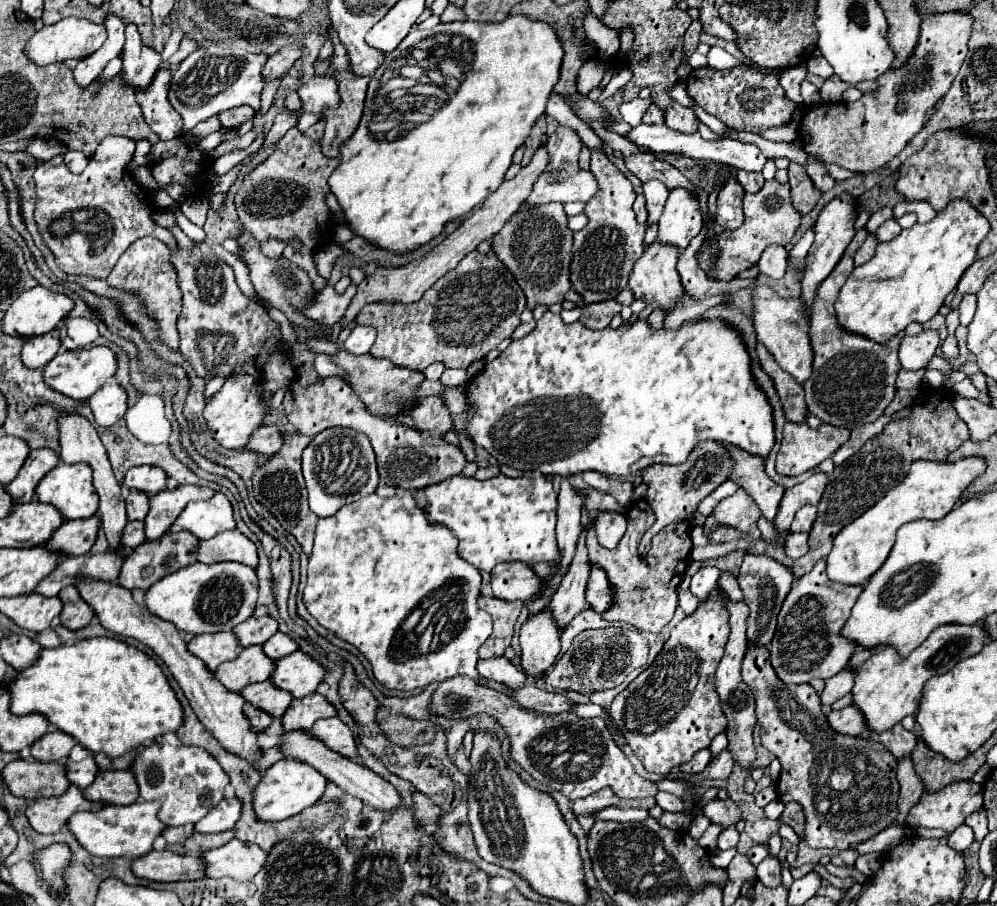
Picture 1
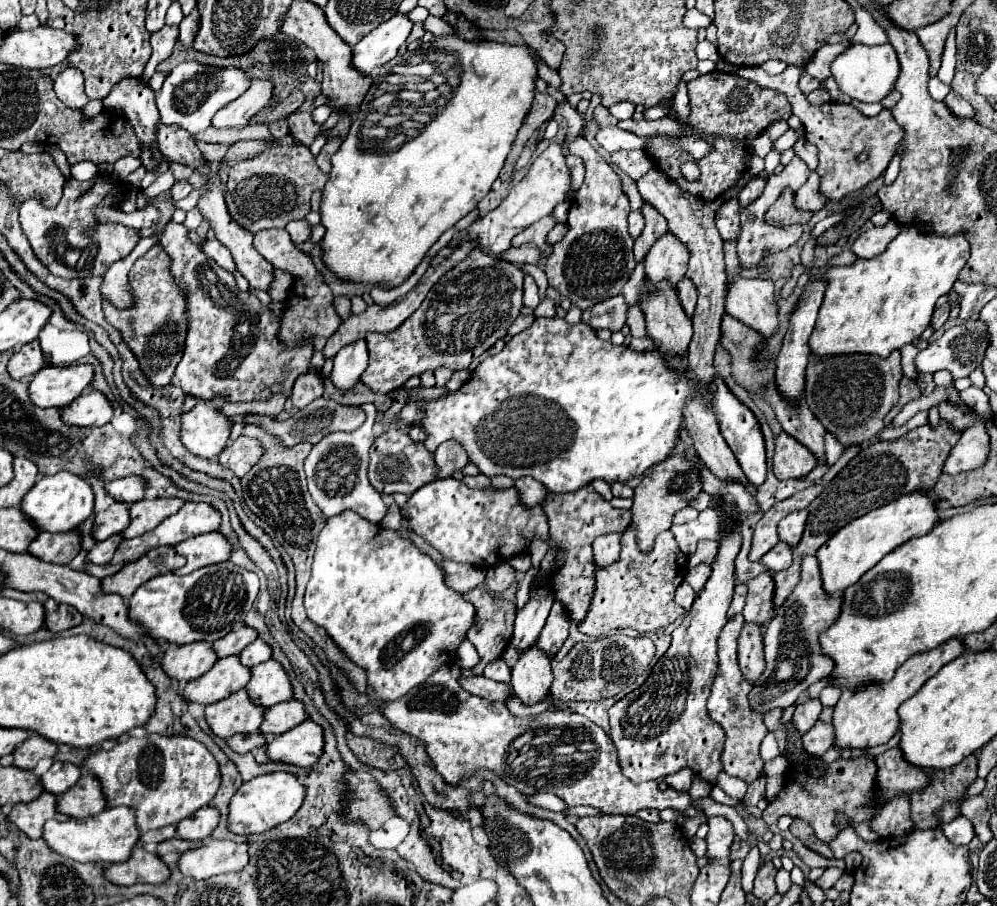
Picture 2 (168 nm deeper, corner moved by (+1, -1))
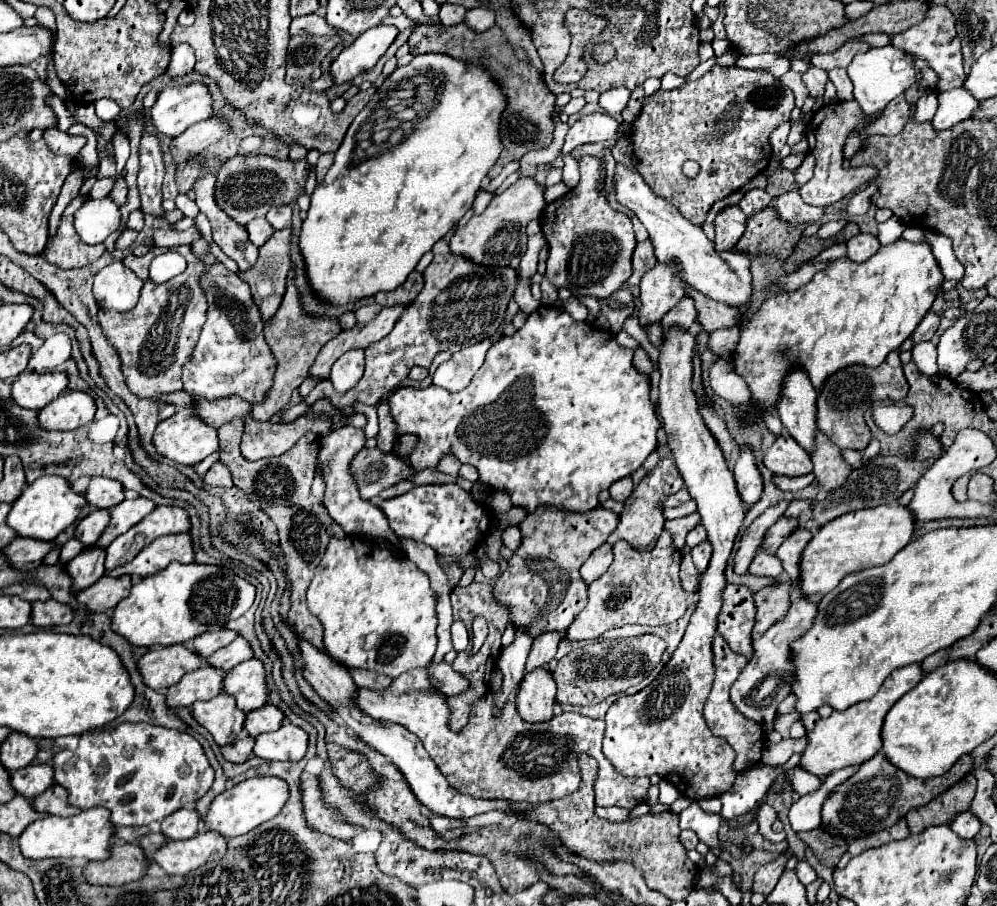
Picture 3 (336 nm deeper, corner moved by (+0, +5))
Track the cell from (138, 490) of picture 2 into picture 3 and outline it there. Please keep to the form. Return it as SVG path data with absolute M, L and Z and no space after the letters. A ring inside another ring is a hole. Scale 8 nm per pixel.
M94 477L90 479L84 497L86 497L86 503L96 509L110 509L120 501L124 501L124 487L114 479Z

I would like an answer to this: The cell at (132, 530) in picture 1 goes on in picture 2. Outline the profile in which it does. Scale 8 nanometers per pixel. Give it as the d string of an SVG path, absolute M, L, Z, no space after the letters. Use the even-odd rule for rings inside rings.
M111 535L111 537L105 539L105 541L97 541L95 547L89 551L87 561L99 563L99 565L111 561L111 557L113 557L113 553L117 551L117 547L121 545L121 541L123 541L123 535Z

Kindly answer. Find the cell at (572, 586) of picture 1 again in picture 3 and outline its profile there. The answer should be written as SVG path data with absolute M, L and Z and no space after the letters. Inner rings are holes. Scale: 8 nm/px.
M544 633L542 637L534 639L532 647L530 647L530 655L528 655L528 661L526 661L526 671L532 671L532 669L550 669L550 663L556 655L556 647L560 643L562 635L560 633Z

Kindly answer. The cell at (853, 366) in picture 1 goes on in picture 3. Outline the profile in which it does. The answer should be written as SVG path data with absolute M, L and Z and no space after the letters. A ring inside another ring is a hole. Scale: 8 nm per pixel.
M898 351L890 353L886 361L874 369L852 365L834 373L818 393L818 429L830 437L840 449L864 451L870 443L870 429L864 423L864 411L880 401L902 401L908 393L908 381L902 373Z

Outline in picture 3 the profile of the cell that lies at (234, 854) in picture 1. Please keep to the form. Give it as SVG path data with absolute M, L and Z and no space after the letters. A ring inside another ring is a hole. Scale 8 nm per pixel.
M196 833L186 841L166 841L156 853L148 855L150 863L164 869L166 875L184 875L226 853L226 839L218 833Z

